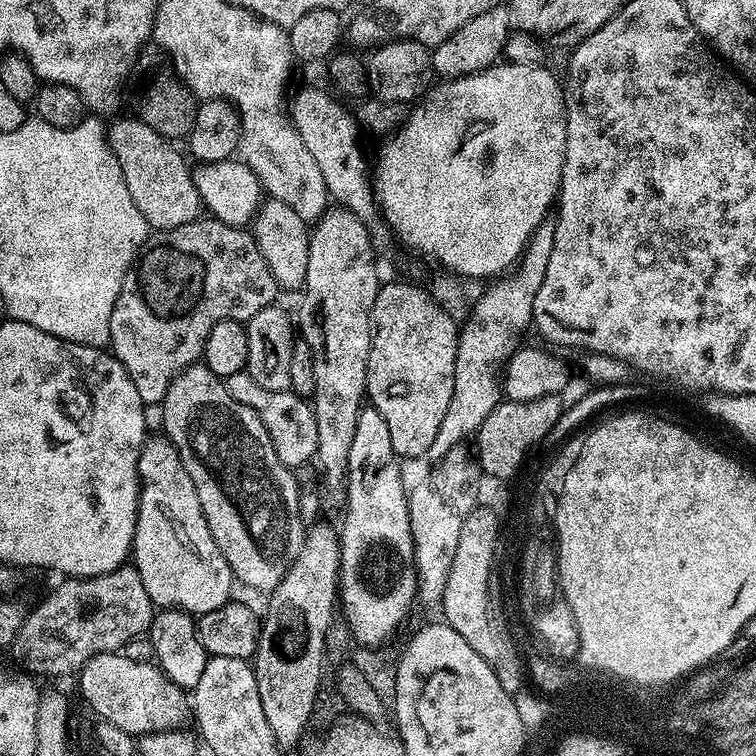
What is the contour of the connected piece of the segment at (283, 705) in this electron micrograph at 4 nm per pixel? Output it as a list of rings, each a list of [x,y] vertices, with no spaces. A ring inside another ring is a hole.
[[[316,522],[307,529],[304,537],[304,545],[296,561],[292,563],[292,568],[286,574],[286,578],[282,580],[279,586],[270,593],[268,600],[268,613],[263,613],[262,623],[260,625],[260,641],[256,647],[256,655],[254,657],[254,667],[256,669],[256,681],[258,682],[258,698],[262,698],[262,710],[266,714],[266,722],[270,722],[270,730],[274,733],[274,738],[281,749],[288,750],[292,748],[304,736],[304,731],[308,728],[308,719],[312,716],[312,711],[316,708],[316,695],[320,692],[320,671],[324,668],[324,660],[326,661],[326,641],[328,632],[334,623],[332,611],[338,608],[338,589],[340,587],[340,538],[337,529],[330,528],[326,524]]]

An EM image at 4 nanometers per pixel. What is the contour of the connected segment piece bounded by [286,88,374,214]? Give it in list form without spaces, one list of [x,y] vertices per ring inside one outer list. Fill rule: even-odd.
[[[300,88],[293,96],[291,93],[286,111],[306,150],[310,150],[314,162],[318,162],[318,170],[322,170],[329,197],[337,205],[357,214],[363,213],[363,208],[373,207],[374,184],[369,176],[370,164],[360,153],[362,132],[349,111],[345,111],[330,93],[320,88]]]

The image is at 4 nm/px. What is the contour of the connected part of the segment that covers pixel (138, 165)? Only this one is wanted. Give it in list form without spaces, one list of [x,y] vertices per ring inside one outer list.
[[[131,119],[109,123],[106,131],[108,145],[118,158],[118,166],[122,166],[122,178],[126,178],[134,206],[142,210],[142,218],[146,218],[152,230],[177,228],[186,226],[186,222],[194,222],[201,215],[202,205],[194,186],[193,169],[184,161],[185,153],[180,153],[173,141],[146,126],[146,122]]]

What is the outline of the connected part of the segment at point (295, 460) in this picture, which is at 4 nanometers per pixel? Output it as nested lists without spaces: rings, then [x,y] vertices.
[[[247,370],[238,374],[230,374],[223,377],[226,391],[234,402],[242,402],[242,406],[250,406],[262,418],[266,430],[270,434],[270,442],[278,454],[278,458],[287,468],[299,469],[299,464],[304,464],[313,459],[318,446],[318,426],[316,425],[316,413],[312,411],[312,405],[303,396],[299,396],[291,390],[279,392],[278,390],[266,390],[258,386],[254,378],[250,378]]]

